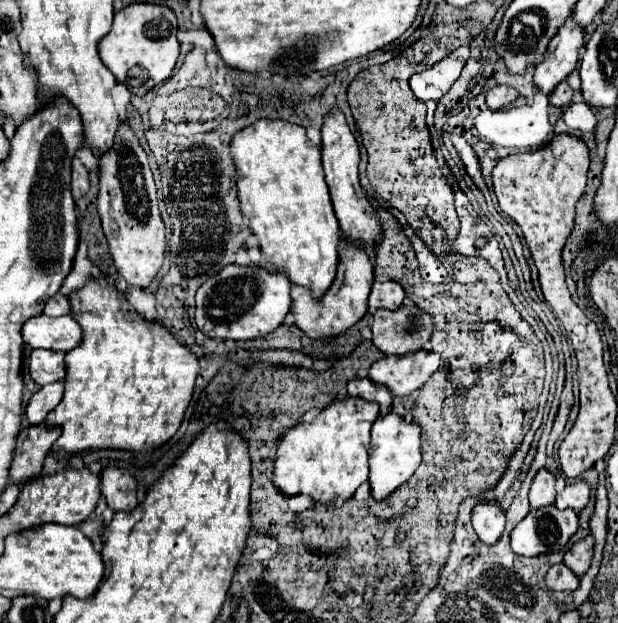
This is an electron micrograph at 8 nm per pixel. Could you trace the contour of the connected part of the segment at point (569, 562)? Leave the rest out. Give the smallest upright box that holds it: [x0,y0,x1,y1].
[563,535,593,577]

